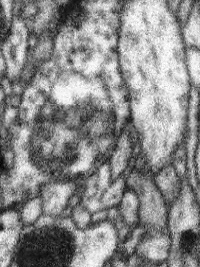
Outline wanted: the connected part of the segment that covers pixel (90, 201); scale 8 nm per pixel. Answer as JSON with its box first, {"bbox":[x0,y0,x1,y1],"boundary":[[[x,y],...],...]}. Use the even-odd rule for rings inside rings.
{"bbox":[81,159,129,213],"boundary":[[[107,159],[97,173],[93,173],[87,179],[87,189],[85,197],[81,199],[83,207],[89,213],[99,213],[99,211],[109,211],[111,207],[123,205],[125,193],[129,189],[129,173],[123,173],[121,177],[113,177],[113,165]]]}

